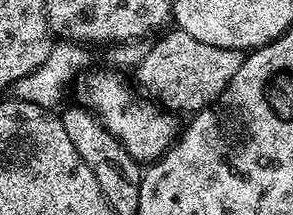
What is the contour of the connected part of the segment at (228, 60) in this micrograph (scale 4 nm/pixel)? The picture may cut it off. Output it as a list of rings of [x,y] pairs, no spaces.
[[[172,28],[165,38],[149,45],[146,58],[135,67],[135,81],[149,99],[155,100],[169,112],[195,112],[209,106],[224,91],[226,84],[242,68],[245,55],[234,48],[216,48],[214,44],[202,44],[186,32]]]

